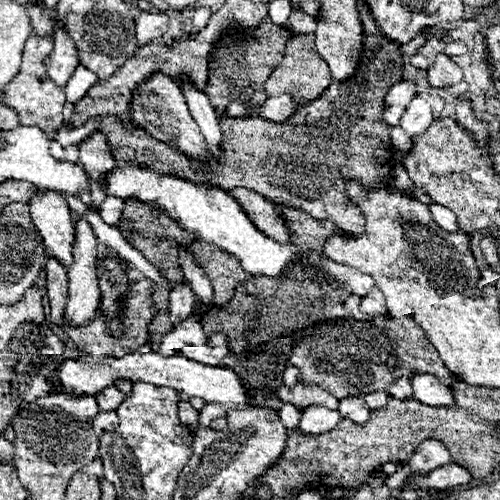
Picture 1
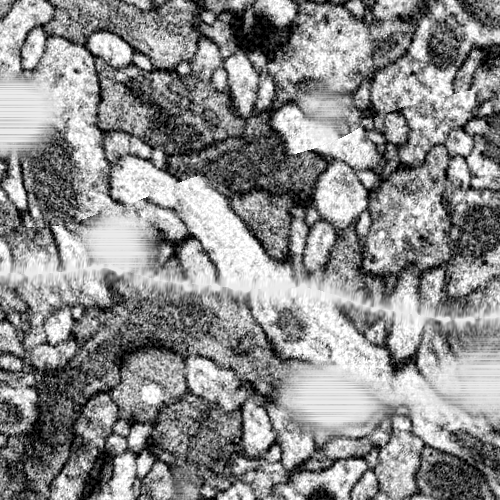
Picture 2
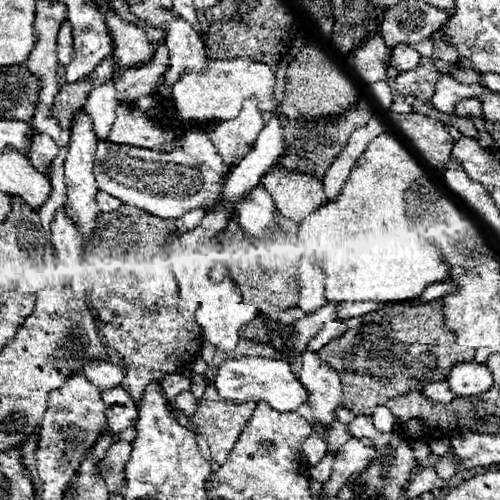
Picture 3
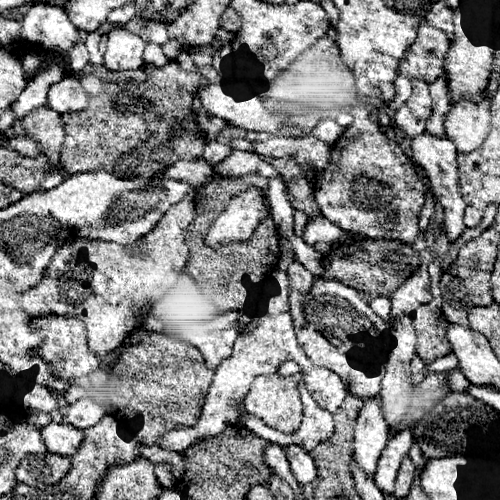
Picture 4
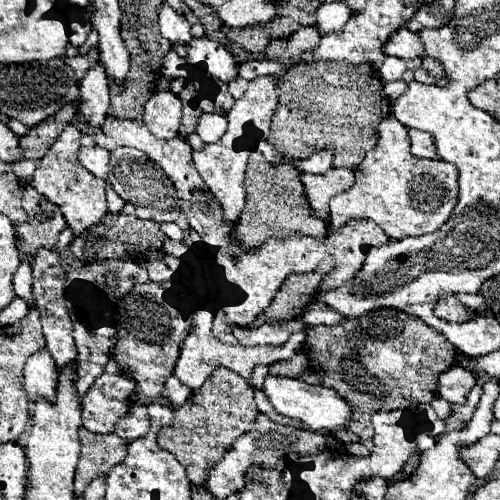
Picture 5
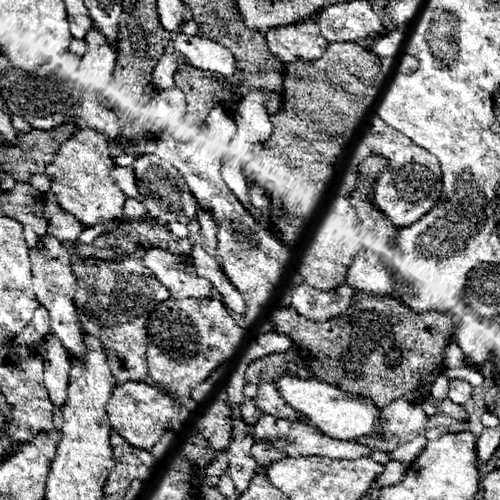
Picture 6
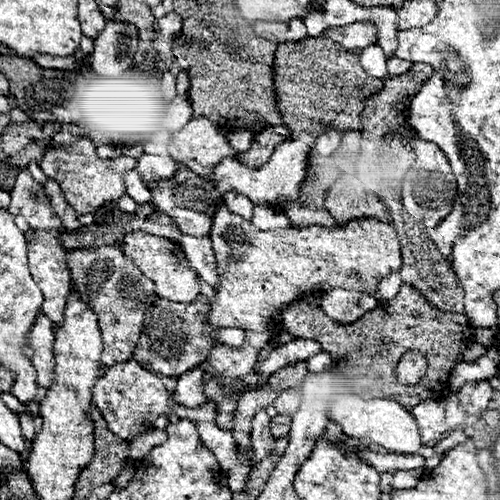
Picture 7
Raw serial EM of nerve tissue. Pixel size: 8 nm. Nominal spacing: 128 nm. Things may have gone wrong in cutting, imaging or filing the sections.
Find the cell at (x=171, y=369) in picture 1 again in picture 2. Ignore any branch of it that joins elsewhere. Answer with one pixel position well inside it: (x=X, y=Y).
(x=307, y=139)

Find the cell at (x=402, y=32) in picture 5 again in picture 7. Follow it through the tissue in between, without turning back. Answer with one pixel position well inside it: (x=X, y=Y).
(x=361, y=35)

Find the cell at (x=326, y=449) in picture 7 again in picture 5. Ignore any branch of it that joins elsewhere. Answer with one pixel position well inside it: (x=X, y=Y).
(x=320, y=486)

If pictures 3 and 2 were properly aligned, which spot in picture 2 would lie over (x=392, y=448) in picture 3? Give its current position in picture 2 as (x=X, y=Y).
(x=193, y=20)

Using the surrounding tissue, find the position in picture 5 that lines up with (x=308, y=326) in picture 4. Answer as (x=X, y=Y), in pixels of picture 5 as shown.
(x=185, y=179)

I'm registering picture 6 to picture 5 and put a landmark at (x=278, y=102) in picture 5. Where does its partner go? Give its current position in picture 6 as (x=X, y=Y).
(x=286, y=105)

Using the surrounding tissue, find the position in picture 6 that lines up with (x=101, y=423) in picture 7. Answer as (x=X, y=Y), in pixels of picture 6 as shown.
(x=118, y=432)

